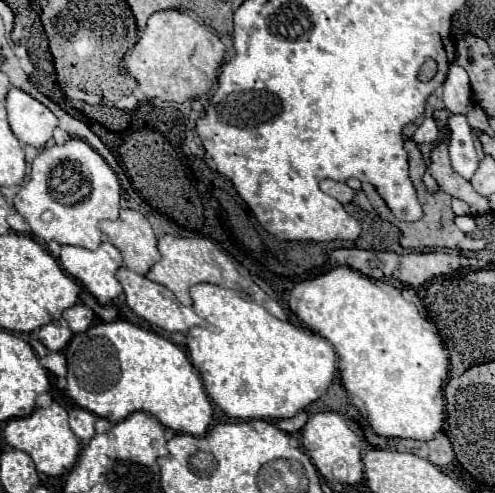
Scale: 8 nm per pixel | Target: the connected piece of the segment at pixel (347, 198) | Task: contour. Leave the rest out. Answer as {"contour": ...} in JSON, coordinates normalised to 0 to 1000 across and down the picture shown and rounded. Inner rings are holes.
{"contour":[[[651,365],[646,369],[646,385],[675,398],[679,406],[687,406],[691,414],[703,414],[715,406],[719,398],[719,385],[707,381],[703,373],[687,373],[687,369],[675,369],[675,365]]]}

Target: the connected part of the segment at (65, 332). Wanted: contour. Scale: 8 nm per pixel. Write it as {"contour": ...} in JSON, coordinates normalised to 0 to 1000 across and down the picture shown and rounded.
{"contour":[[[129,649],[101,653],[81,665],[77,690],[97,706],[97,710],[129,710],[145,686],[145,669]]]}

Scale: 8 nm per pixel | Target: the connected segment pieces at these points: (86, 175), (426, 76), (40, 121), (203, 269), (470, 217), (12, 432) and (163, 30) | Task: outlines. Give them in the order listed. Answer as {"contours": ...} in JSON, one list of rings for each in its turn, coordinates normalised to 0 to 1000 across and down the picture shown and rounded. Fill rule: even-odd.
{"contours":[[[[141,280],[129,292],[105,292],[93,296],[65,329],[65,349],[57,365],[44,373],[40,389],[28,398],[28,422],[36,434],[48,438],[48,446],[61,454],[69,479],[77,487],[101,491],[113,487],[117,495],[145,495],[145,499],[170,499],[178,507],[194,507],[206,491],[198,450],[206,442],[234,442],[242,426],[242,369],[238,357],[226,349],[226,341],[214,333],[214,325],[170,284]]],[[[865,118],[857,126],[844,156],[851,164],[867,164],[881,150],[881,142],[883,142],[881,126],[875,120]]],[[[24,174],[12,195],[16,247],[28,276],[44,292],[85,300],[105,280],[105,264],[117,252],[117,239],[57,187]]],[[[335,475],[319,487],[319,507],[327,515],[323,531],[315,531],[303,548],[299,548],[299,564],[335,580],[339,588],[347,588],[356,596],[356,604],[372,617],[384,621],[392,617],[388,600],[384,600],[384,580],[400,576],[400,572],[424,572],[424,576],[440,576],[453,584],[473,584],[485,592],[497,592],[513,613],[529,617],[545,637],[554,637],[566,649],[582,649],[582,637],[574,633],[574,625],[545,604],[533,588],[525,588],[513,572],[501,572],[485,560],[485,552],[473,544],[473,535],[465,531],[465,523],[444,507],[444,499],[428,485],[410,479],[394,477],[386,481],[368,481]],[[382,584],[382,586],[380,586]]],[[[933,434],[933,438],[917,438],[917,454],[933,467],[933,471],[941,471],[941,475],[949,475],[949,471],[958,471],[962,467],[962,450],[958,450],[958,434]]],[[[113,815],[97,828],[73,828],[53,848],[20,852],[8,868],[8,888],[24,909],[53,917],[69,933],[73,953],[93,966],[141,961],[162,921],[162,892],[145,880],[145,868],[137,860],[137,836]]],[[[323,20],[303,32],[251,130],[299,199],[372,207],[428,178],[436,146],[453,126],[453,110],[457,93],[424,57],[396,45],[376,24]]]]}

